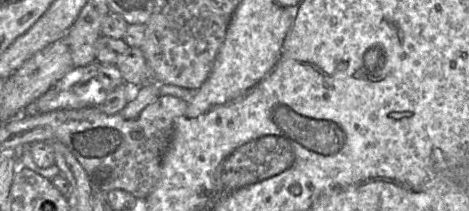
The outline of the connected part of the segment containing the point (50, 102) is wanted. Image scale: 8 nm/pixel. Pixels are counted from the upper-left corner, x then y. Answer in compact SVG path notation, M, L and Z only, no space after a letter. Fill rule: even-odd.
M96 77L81 85L70 85L67 90L58 90L52 86L32 102L22 114L37 115L59 109L97 107L103 103L107 94L108 91Z

